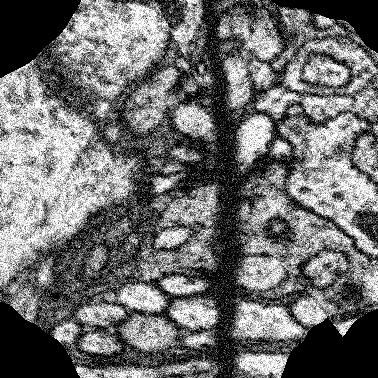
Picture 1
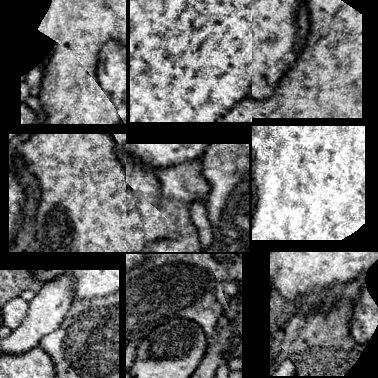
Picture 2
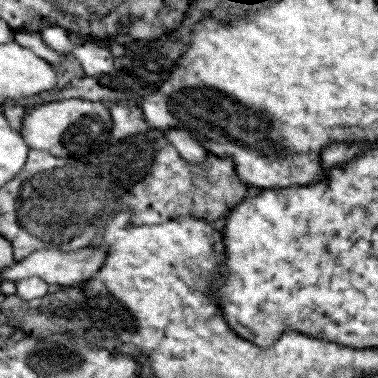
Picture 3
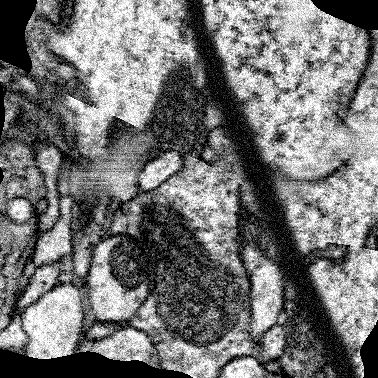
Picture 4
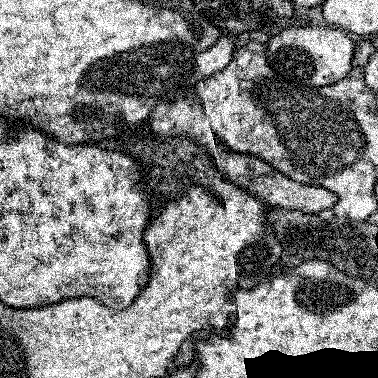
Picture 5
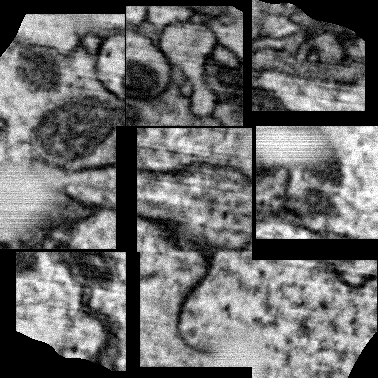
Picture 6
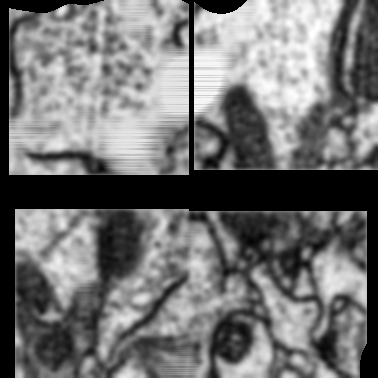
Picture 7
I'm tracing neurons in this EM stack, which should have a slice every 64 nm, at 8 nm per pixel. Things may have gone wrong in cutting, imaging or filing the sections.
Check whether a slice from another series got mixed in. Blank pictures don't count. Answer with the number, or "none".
1

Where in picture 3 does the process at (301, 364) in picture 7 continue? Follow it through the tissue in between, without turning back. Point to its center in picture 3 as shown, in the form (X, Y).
(28, 40)

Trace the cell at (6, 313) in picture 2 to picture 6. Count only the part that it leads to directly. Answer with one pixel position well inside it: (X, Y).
(64, 125)

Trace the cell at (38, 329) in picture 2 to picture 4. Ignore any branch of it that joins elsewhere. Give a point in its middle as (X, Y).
(266, 276)

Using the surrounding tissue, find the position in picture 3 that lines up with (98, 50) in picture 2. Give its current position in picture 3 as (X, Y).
(253, 344)

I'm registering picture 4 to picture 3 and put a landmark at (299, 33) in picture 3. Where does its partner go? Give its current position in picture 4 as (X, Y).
(92, 49)

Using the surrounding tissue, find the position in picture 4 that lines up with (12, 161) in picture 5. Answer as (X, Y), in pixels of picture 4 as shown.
(228, 17)

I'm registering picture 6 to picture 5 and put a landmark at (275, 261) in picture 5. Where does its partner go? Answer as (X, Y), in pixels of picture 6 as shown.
(40, 244)

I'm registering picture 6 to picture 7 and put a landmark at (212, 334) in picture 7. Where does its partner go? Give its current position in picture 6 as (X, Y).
(131, 104)

